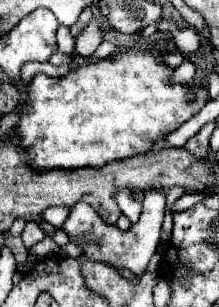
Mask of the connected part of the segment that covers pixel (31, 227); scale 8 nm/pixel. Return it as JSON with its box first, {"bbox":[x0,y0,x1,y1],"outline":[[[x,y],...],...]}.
{"bbox":[22,221,46,247],"outline":[[[34,221],[26,223],[26,227],[24,227],[24,231],[22,231],[22,241],[24,241],[26,247],[32,247],[34,243],[42,241],[44,237],[46,237],[46,233],[42,231],[42,227],[40,227],[38,223],[34,223]]]}

